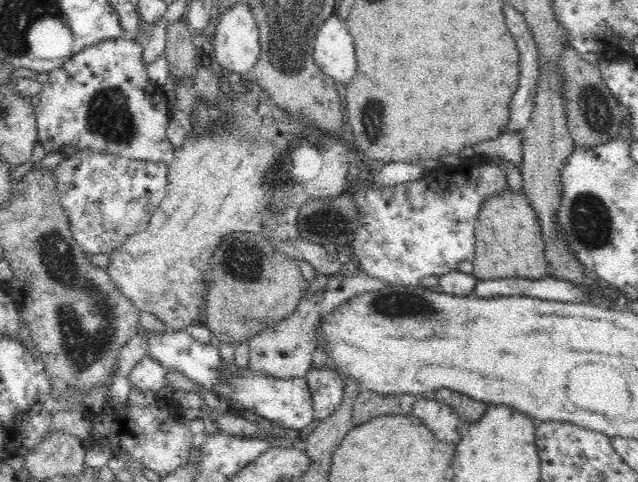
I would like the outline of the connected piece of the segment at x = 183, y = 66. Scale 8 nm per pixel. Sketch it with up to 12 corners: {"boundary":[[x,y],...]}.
{"boundary":[[184,19],[166,28],[164,52],[177,80],[198,71],[194,32]]}

